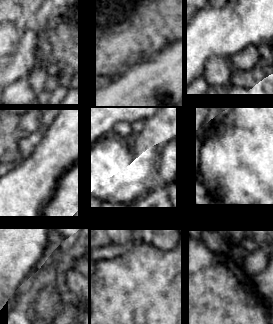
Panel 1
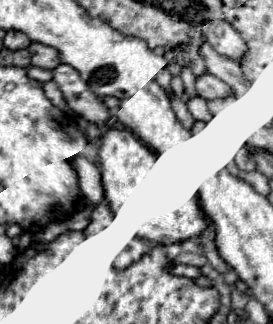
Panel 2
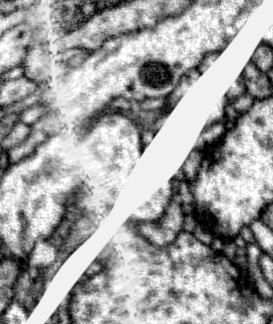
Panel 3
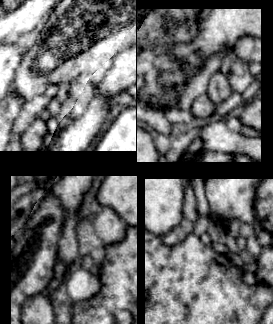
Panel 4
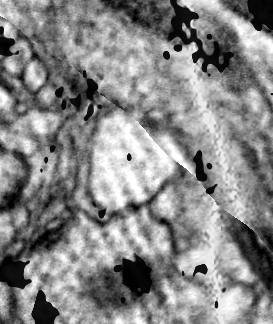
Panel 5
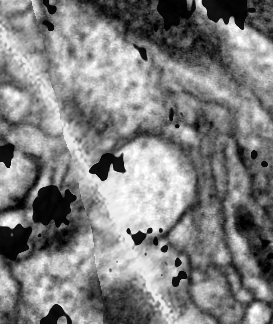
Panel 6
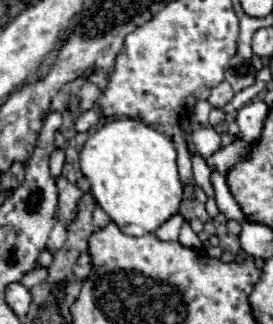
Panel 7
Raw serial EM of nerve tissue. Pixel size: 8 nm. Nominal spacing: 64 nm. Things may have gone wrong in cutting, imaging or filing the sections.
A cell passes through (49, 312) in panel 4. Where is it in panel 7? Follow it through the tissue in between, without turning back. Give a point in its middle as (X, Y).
(18, 297)

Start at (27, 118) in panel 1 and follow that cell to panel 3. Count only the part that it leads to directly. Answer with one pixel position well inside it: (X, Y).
(34, 114)

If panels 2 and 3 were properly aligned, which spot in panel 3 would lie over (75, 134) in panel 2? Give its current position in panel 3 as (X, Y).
(200, 163)

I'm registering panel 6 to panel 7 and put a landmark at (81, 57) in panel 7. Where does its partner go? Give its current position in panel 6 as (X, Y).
(196, 72)

